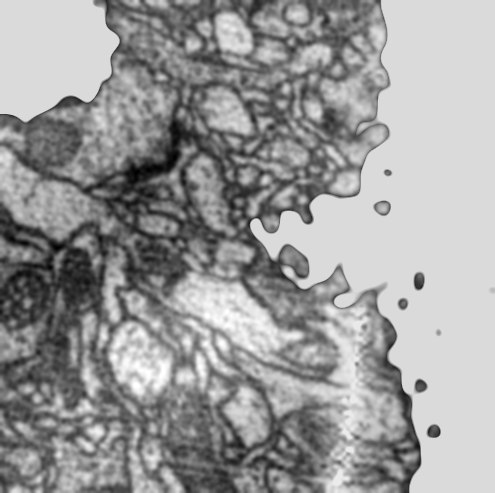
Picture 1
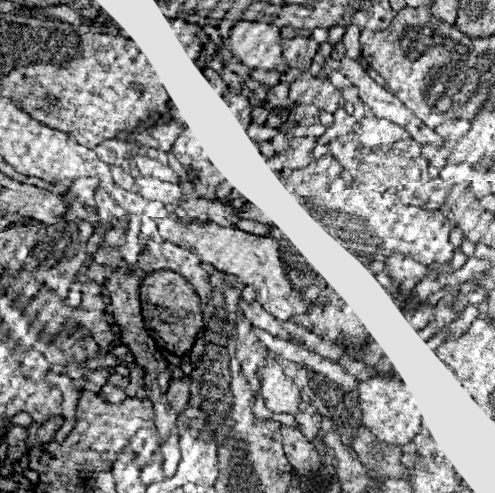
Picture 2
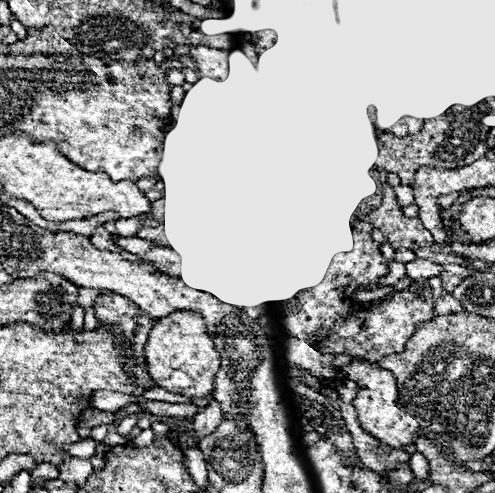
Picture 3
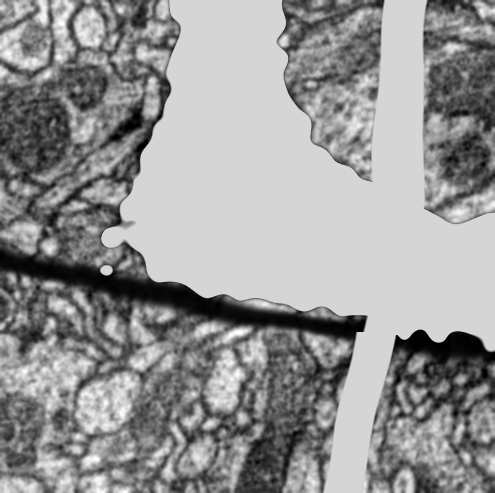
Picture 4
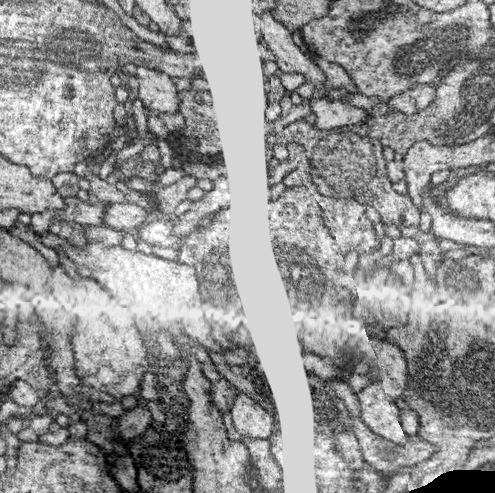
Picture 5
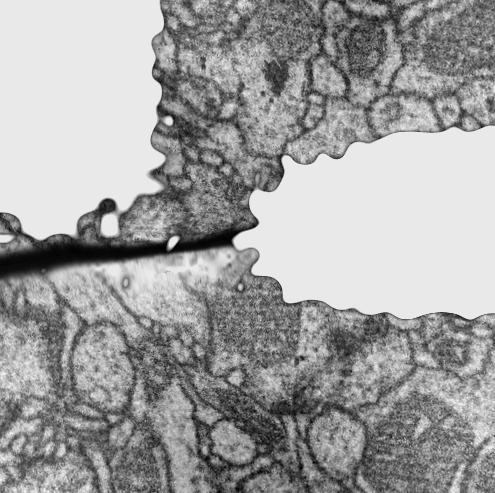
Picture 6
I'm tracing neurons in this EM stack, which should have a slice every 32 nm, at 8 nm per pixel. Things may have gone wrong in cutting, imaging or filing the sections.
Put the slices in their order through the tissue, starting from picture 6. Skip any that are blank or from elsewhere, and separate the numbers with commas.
6, 3, 5, 2, 4, 1

